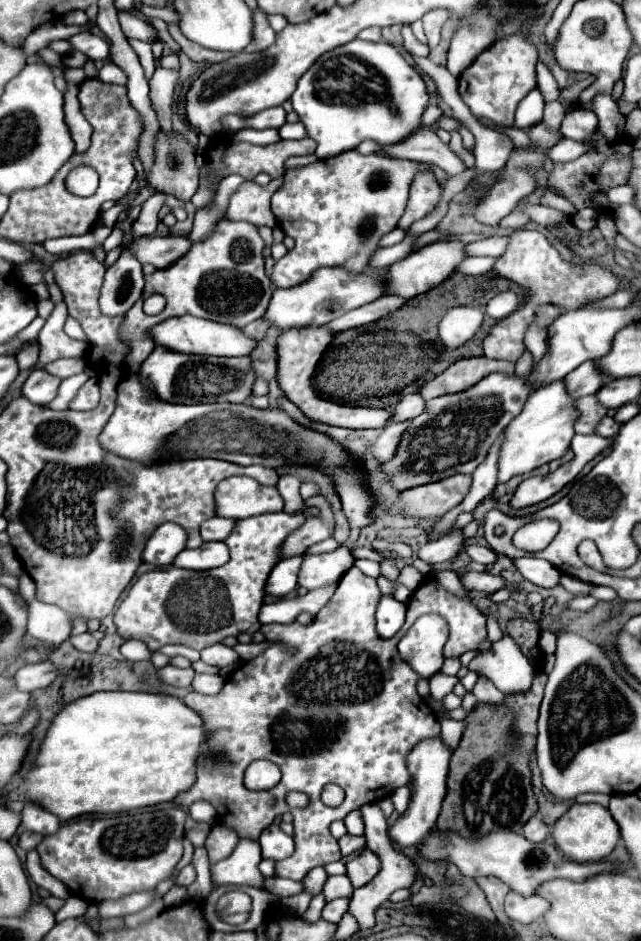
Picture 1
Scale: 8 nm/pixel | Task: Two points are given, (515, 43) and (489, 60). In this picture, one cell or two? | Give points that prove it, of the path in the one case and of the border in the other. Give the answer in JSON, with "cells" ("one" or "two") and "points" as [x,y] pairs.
{"cells":"one","points":[[500,45]]}

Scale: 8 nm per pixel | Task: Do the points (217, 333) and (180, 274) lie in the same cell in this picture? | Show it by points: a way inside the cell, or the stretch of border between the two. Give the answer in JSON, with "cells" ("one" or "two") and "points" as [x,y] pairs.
{"cells":"two","points":[[150,329],[153,329],[154,325],[169,318],[186,315],[204,318],[205,320],[214,320],[223,324],[232,324],[234,327],[243,329]]}

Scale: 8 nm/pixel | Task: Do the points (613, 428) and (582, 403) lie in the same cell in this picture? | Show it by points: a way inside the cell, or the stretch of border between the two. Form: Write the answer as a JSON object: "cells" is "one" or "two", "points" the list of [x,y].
{"cells":"two","points":[[597,436],[597,424],[599,424],[601,420],[604,420],[608,416]]}

